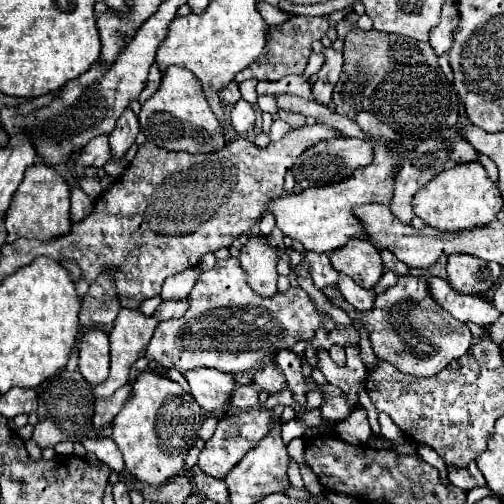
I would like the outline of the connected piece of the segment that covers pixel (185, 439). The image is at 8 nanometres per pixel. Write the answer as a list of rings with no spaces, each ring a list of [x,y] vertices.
[[[152,370],[138,372],[132,384],[132,396],[124,402],[122,410],[114,418],[112,440],[118,444],[126,470],[146,484],[164,484],[174,474],[182,472],[188,450],[198,440],[202,422],[202,408],[184,392],[184,388]]]

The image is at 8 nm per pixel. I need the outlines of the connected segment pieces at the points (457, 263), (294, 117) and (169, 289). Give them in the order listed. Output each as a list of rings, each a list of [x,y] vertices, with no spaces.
[[[470,254],[448,256],[448,282],[462,294],[486,294],[500,278],[502,268],[496,262],[488,262]]]
[[[278,110],[278,114],[280,114],[280,119],[286,124],[290,124],[292,128],[300,128],[300,126],[306,124],[306,118],[300,116],[300,114],[292,114],[292,112],[286,112],[286,110]]]
[[[192,266],[192,268],[186,268],[184,272],[176,274],[176,276],[170,276],[164,286],[162,286],[162,292],[160,292],[160,298],[162,300],[180,300],[180,298],[186,298],[196,282],[200,274],[200,268],[198,266]]]

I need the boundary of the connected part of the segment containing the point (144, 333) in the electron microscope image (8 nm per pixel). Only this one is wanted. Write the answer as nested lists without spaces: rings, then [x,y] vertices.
[[[122,308],[122,310],[118,312],[118,316],[116,316],[116,320],[114,320],[114,326],[112,326],[112,330],[110,330],[110,334],[108,334],[108,336],[110,336],[110,376],[108,376],[108,380],[104,380],[102,384],[92,386],[92,394],[94,394],[96,400],[100,400],[100,398],[110,398],[118,388],[122,388],[122,386],[128,382],[128,378],[130,378],[130,368],[132,368],[132,364],[134,364],[140,356],[144,356],[146,346],[148,346],[148,342],[150,342],[152,332],[154,332],[156,326],[158,326],[158,322],[156,322],[154,318],[148,318],[148,316],[144,316],[144,314],[136,312],[136,310]]]

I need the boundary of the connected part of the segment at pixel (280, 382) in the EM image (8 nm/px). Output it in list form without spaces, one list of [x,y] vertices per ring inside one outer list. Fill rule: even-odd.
[[[266,364],[262,370],[258,370],[254,374],[254,384],[258,386],[258,390],[266,390],[270,394],[286,386],[284,374],[280,374],[280,368],[276,364]]]

